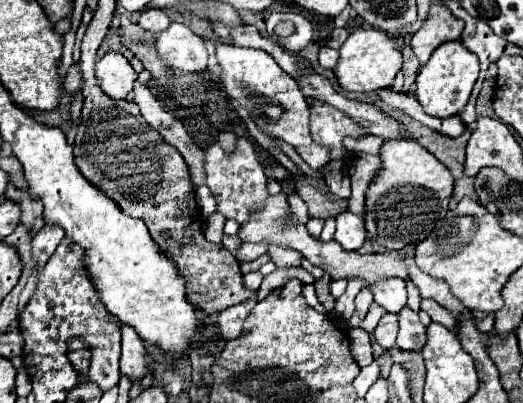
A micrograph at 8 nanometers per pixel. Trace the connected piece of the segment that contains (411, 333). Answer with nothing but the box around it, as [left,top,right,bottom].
[396,307,428,351]

